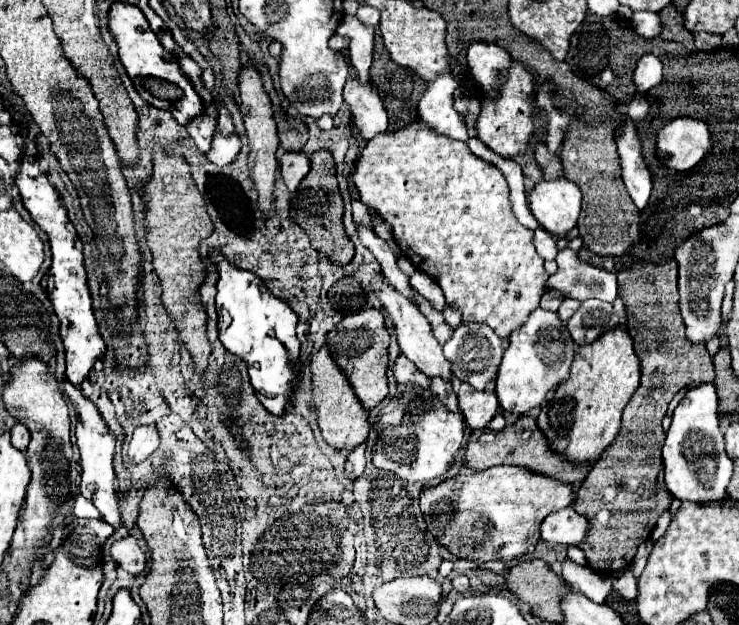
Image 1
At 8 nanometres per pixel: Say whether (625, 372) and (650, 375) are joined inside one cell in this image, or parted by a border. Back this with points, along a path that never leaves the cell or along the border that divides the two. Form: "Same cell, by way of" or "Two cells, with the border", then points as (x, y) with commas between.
Two cells, with the border (623, 412), (627, 403), (629, 403), (635, 391), (639, 388), (642, 369), (640, 359), (635, 353), (634, 339), (629, 333)

